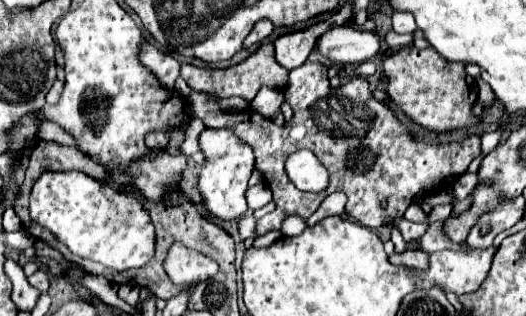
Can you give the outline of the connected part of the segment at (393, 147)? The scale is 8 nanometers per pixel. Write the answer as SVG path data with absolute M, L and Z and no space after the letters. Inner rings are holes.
M301 64L289 72L289 88L285 96L289 106L293 106L293 120L283 128L275 126L269 118L253 110L221 112L207 94L189 94L189 104L195 118L201 118L205 126L231 130L241 142L253 148L255 168L263 174L265 182L273 190L277 208L257 220L255 236L261 236L269 230L279 230L287 216L299 216L307 220L331 192L347 194L347 216L371 230L379 228L385 224L385 220L403 216L413 196L441 188L441 182L447 174L463 174L471 160L479 156L479 136L469 136L461 142L451 142L445 146L413 140L405 126L397 122L395 114L371 96L367 80L365 90L361 82L357 86L359 90L353 90L351 84L343 88L329 88L325 64ZM295 114L299 118L295 118ZM301 148L313 150L319 162L329 170L331 180L325 192L301 192L291 180L283 180L285 158ZM383 202L387 204L383 206Z

